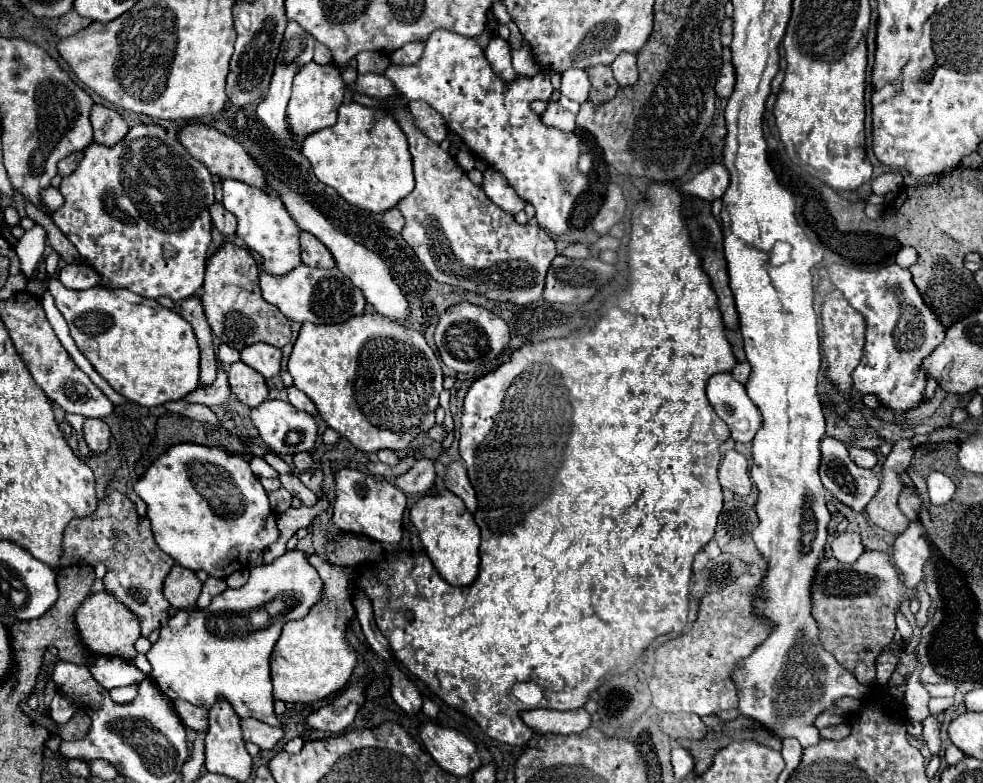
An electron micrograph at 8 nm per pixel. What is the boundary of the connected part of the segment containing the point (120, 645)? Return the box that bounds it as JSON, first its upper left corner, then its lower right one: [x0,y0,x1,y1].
[76,590,140,662]

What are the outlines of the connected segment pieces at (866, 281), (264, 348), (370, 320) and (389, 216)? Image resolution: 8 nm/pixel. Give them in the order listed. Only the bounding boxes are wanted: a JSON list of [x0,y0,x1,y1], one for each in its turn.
[[828,264,946,410],[240,342,282,378],[288,314,442,452],[384,208,404,232]]

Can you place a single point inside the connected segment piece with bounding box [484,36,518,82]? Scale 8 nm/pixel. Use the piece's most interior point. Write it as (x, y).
(498, 52)

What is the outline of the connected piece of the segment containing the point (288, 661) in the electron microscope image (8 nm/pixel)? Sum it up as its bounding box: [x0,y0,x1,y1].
[270,554,356,704]

